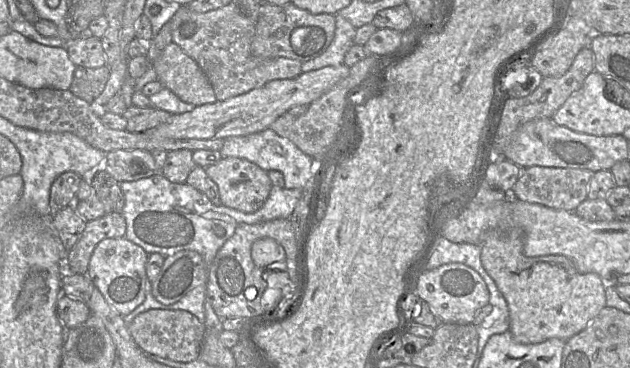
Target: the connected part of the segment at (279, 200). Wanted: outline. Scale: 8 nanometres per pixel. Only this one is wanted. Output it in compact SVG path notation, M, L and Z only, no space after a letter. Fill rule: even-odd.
M272 185L264 205L253 213L245 213L241 223L258 224L275 219L289 219L302 196L302 189L286 189Z

